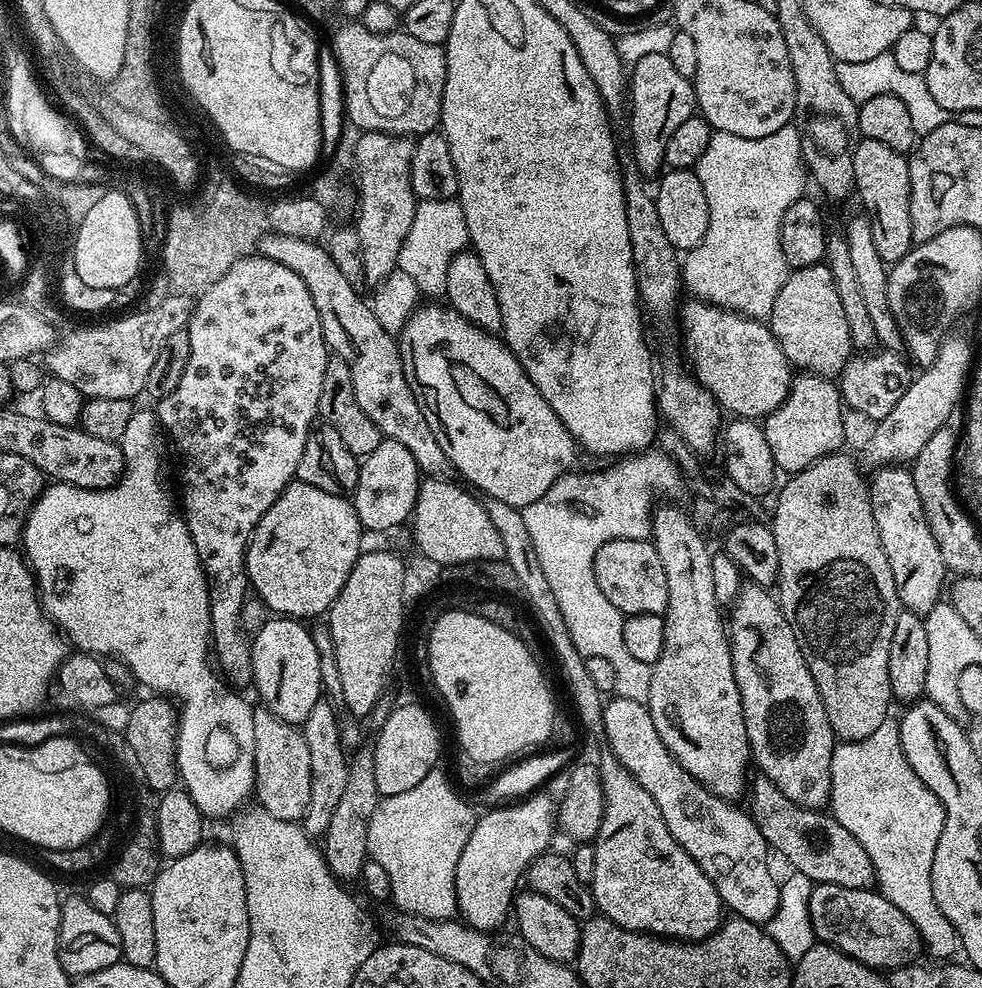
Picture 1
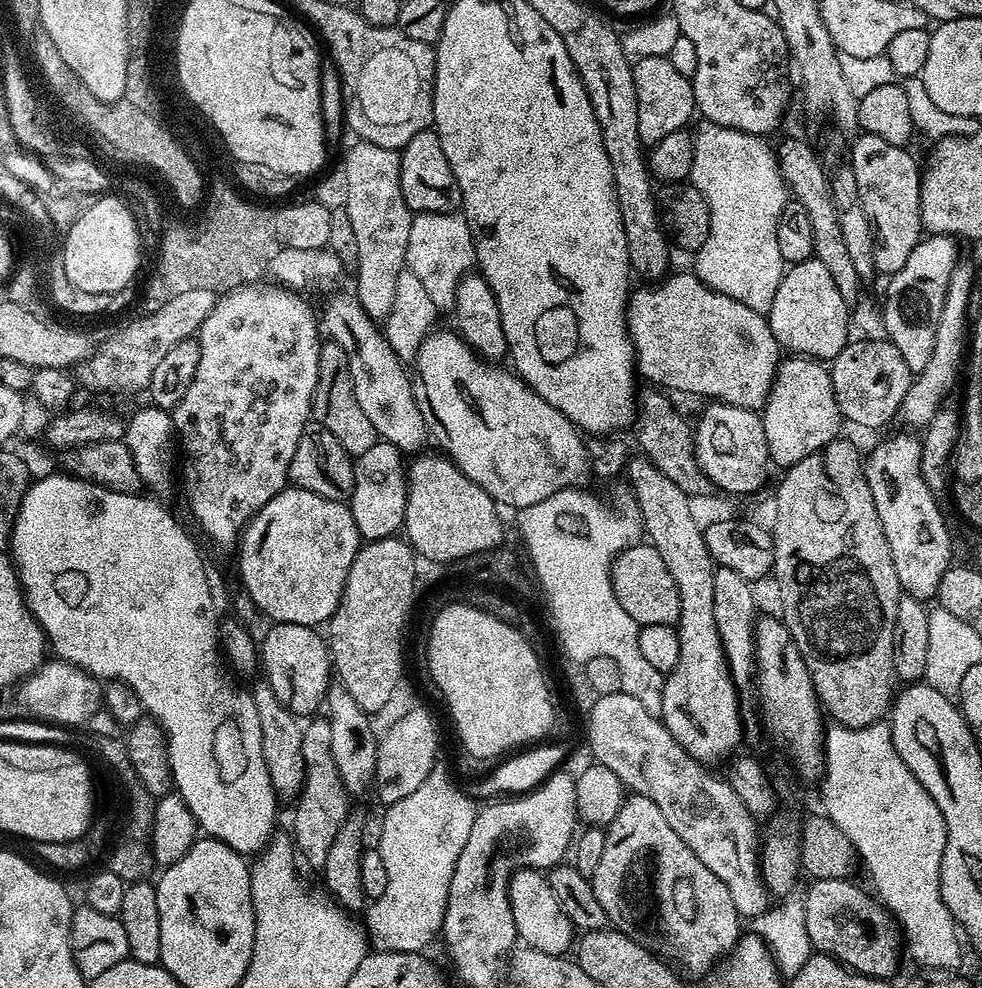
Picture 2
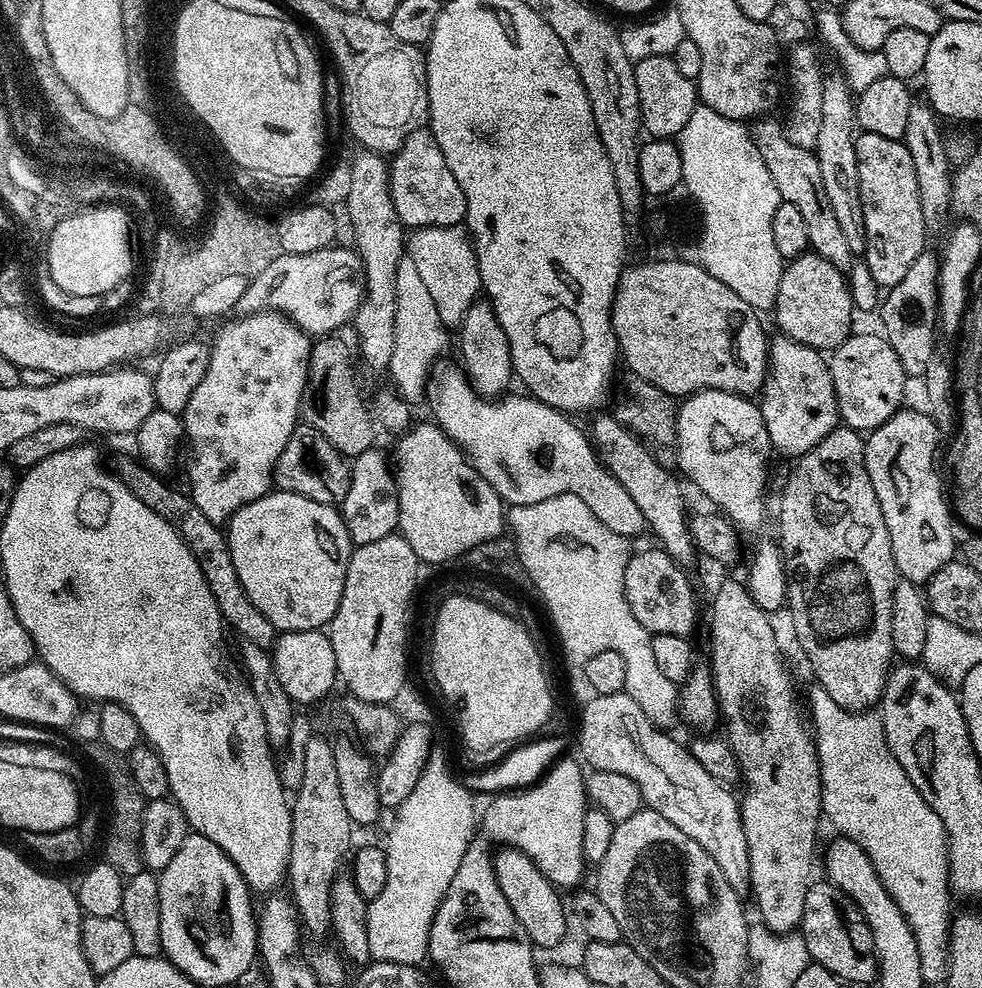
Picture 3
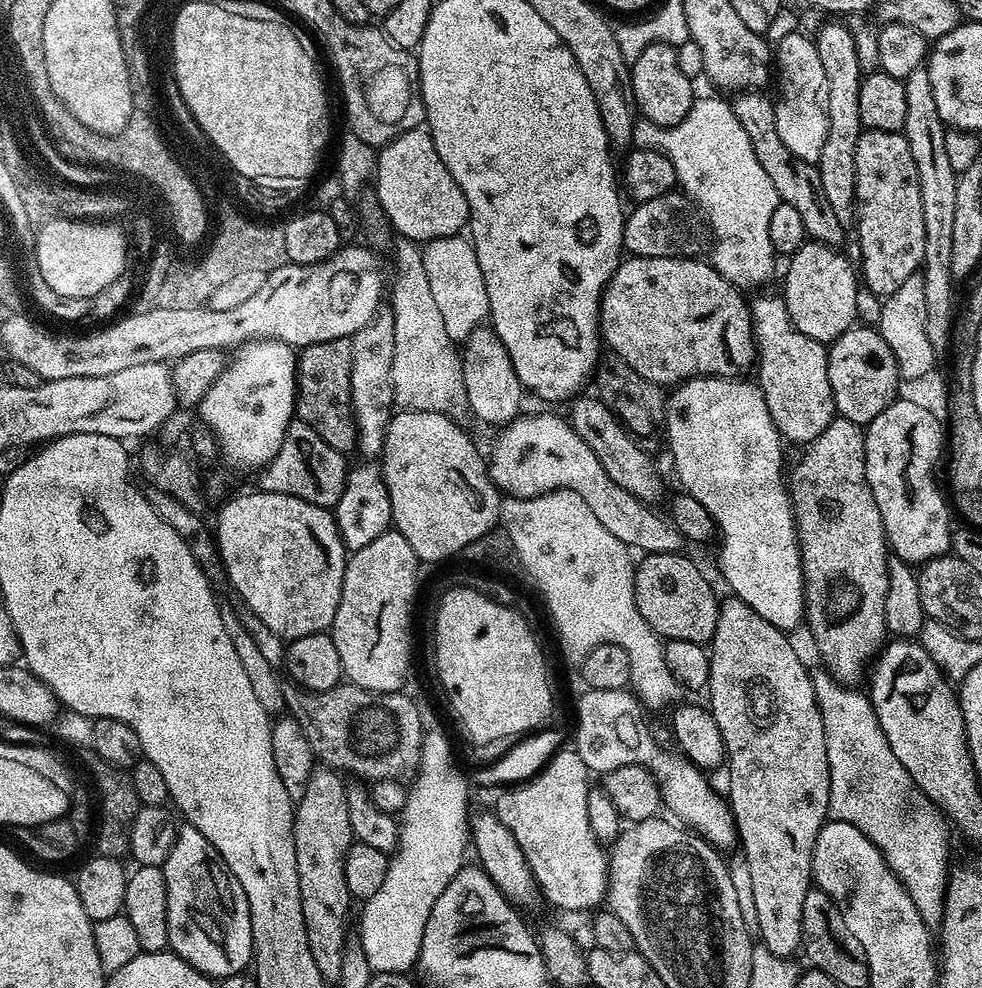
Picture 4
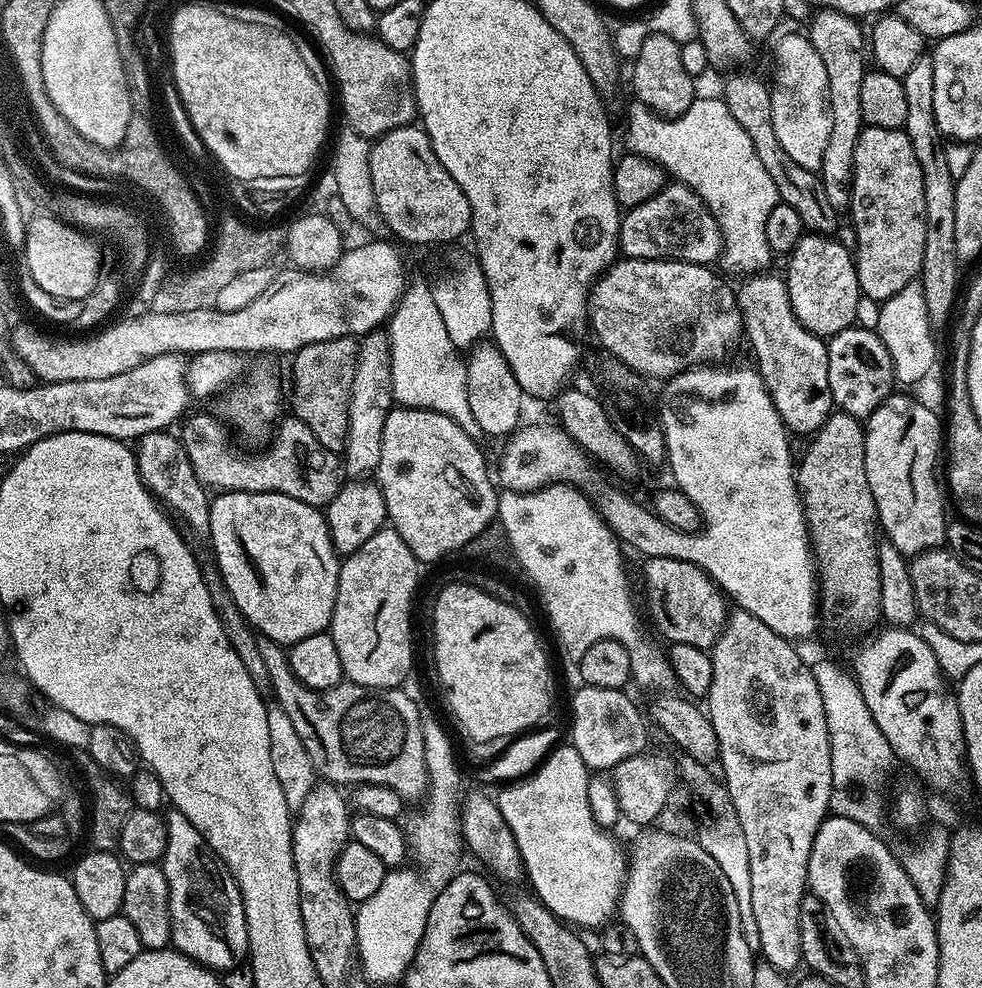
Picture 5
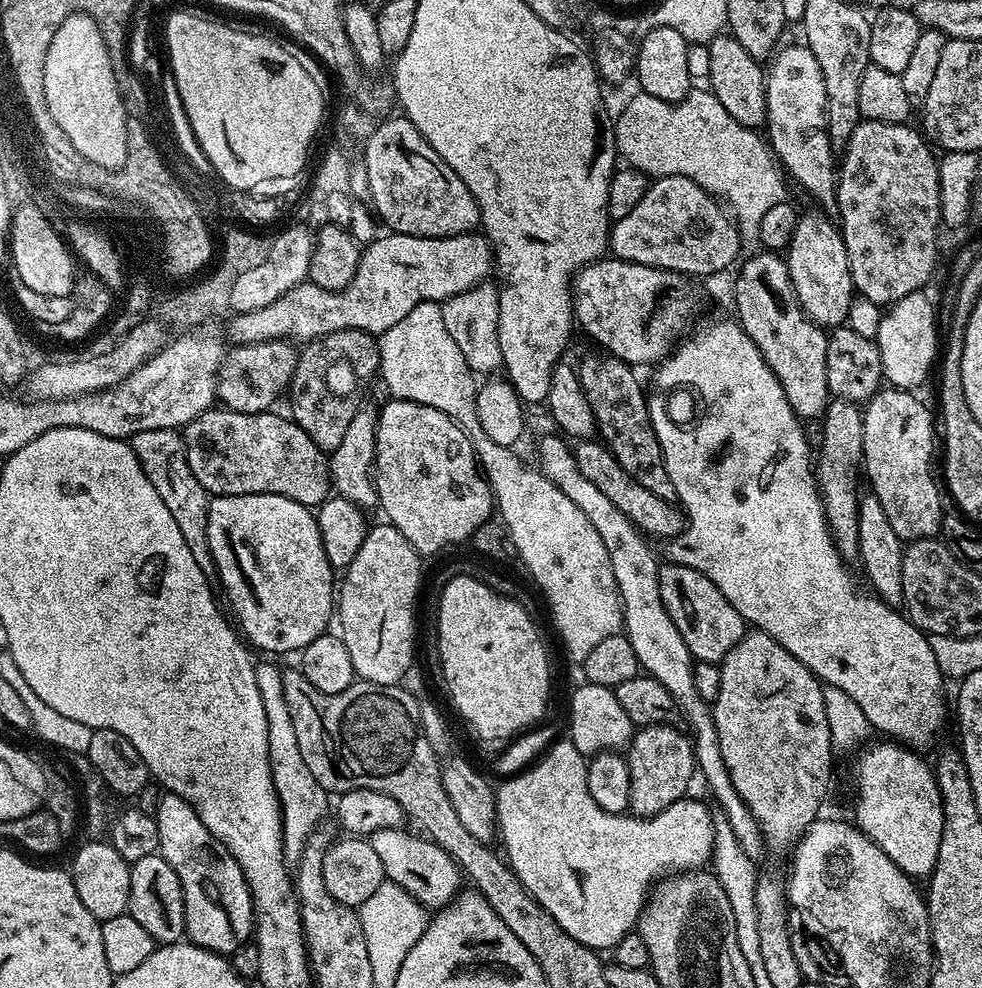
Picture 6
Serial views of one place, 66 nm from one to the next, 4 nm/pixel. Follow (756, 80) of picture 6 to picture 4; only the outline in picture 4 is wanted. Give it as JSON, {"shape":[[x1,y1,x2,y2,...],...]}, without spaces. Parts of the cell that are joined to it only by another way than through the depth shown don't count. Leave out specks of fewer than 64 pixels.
{"shape":[[745,90,731,97,732,113,738,122,742,122,742,130,746,130,746,138,750,138,750,146,754,146,754,158,766,174,770,174,770,182,774,182,774,190,778,190,781,204,794,206,802,218,802,226,806,226,806,237,822,244,843,245,846,225,838,222,830,201,822,191,820,169,815,163,808,163,796,157,786,148,778,134,777,119,773,97,763,96,760,90]]}

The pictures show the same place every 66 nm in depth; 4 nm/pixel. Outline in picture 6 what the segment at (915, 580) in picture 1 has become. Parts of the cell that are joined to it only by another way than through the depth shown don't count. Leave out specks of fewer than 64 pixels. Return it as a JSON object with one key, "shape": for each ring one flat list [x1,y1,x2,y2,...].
{"shape":[[884,386,867,401,863,414,862,466,868,470,871,495,882,502,890,526,894,526,894,534,898,534,902,542,933,539,941,531,946,515,940,501,942,488,937,473,936,476,932,473,932,455,938,452,938,428,934,423,933,409,914,398,911,391]]}

